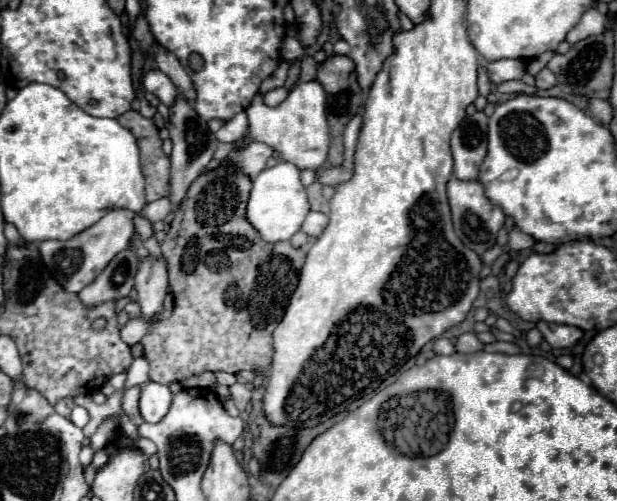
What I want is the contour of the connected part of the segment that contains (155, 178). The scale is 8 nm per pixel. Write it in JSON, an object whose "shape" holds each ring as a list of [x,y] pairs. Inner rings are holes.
{"shape":[[[124,113],[118,121],[138,139],[142,173],[146,177],[146,199],[156,201],[170,195],[170,159],[162,153],[162,141],[152,119],[140,113]]]}

